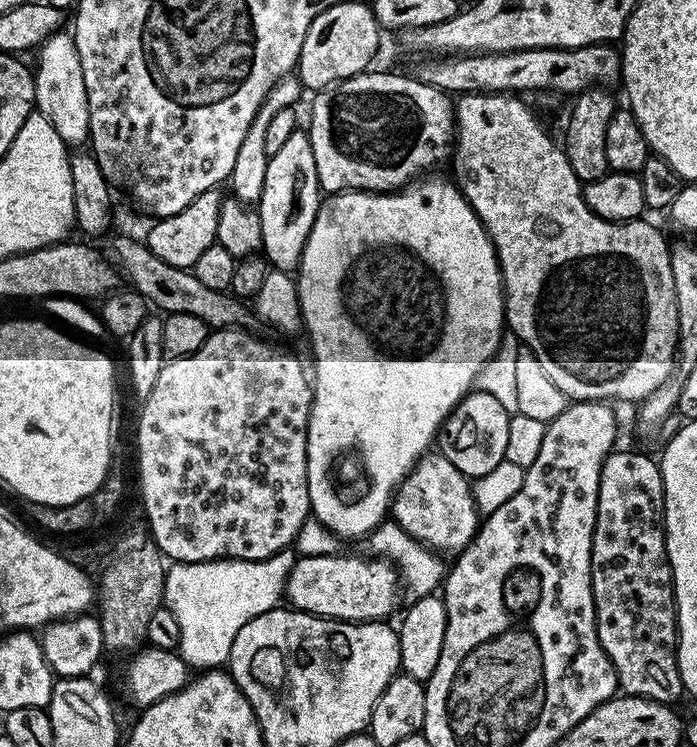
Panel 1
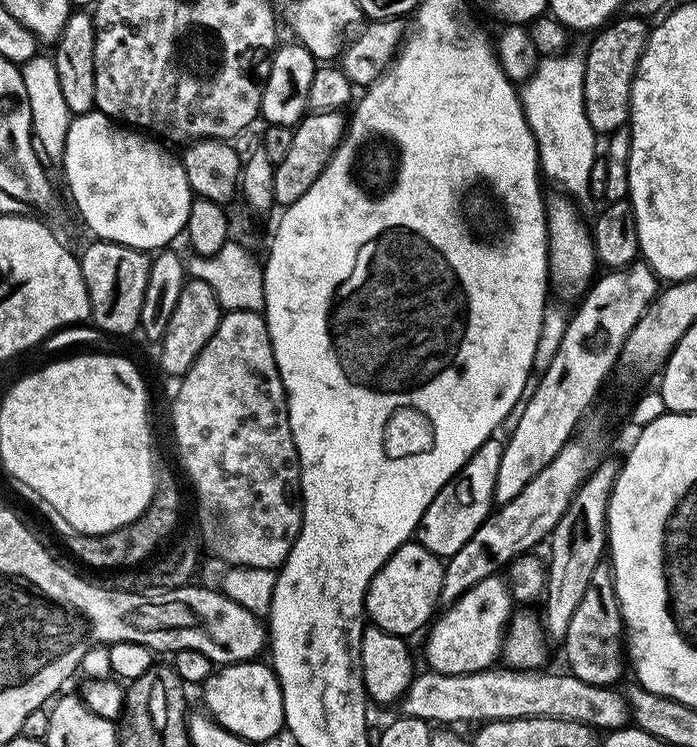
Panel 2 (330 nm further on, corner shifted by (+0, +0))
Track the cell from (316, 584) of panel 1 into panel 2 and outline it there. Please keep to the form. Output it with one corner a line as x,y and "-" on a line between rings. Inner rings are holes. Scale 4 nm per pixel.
405,541
381,565
379,571
373,573
365,589
364,609
367,619
380,631
395,636
408,638
421,627
422,630
433,619
436,604
439,605
444,565
441,557
426,550
419,541

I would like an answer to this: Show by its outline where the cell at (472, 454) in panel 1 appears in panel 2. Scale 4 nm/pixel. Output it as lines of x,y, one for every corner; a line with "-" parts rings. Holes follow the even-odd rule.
496,438
485,439
484,443
476,446
476,451
461,463
460,475
453,476
449,484
444,484
442,490
436,492
436,497
422,509
420,523
414,528
415,539
420,545
436,556
447,558
458,554
458,550
470,542
474,530
478,530
493,507
493,482
498,478
498,462
502,462
503,453
504,444

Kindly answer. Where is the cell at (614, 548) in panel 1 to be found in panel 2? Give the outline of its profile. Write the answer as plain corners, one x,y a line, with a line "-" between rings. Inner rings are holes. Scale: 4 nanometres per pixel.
602,566
594,570
590,586
586,586
586,595
582,602
578,602
578,610
574,610
574,618
570,618
570,626
566,626
562,647
568,659
567,671
582,678
582,682
607,688
617,683
615,680
623,674
624,668
626,672
624,619
620,617
620,603
616,597
611,567

